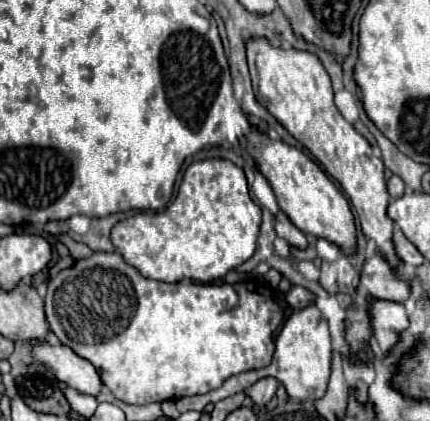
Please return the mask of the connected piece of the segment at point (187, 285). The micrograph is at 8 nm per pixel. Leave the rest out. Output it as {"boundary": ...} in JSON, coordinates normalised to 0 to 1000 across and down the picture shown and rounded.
{"boundary":[[[221,599],[212,613],[179,618],[165,637],[142,641],[128,660],[119,660],[109,703],[105,703],[105,746],[119,789],[170,836],[179,836],[188,850],[207,855],[226,884],[235,888],[235,907],[258,926],[258,936],[291,955],[291,960],[351,960],[351,955],[379,955],[379,950],[416,950],[426,941],[453,941],[453,936],[481,936],[500,922],[509,922],[533,893],[616,874],[626,869],[635,836],[640,836],[640,789],[649,770],[658,765],[658,736],[649,722],[630,708],[626,684],[612,670],[556,670],[556,675],[463,675],[463,670],[412,670],[412,675],[384,675],[365,665],[333,660],[309,632],[300,632],[277,599]]]}

